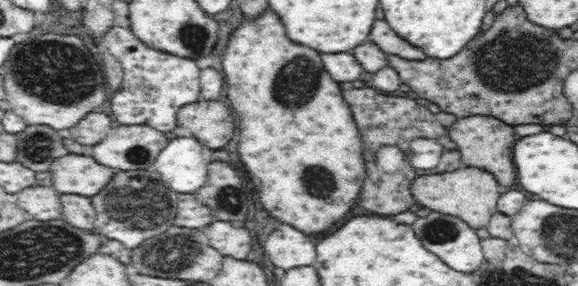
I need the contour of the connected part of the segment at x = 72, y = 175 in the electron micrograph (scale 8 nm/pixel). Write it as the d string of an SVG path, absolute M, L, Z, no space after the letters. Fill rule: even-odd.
M66 154L50 164L52 187L59 194L92 197L98 194L114 172L90 155Z

